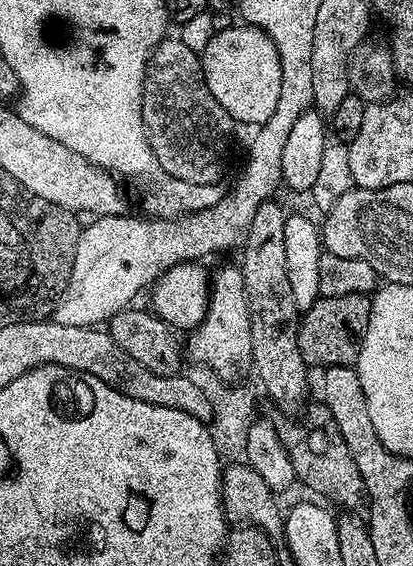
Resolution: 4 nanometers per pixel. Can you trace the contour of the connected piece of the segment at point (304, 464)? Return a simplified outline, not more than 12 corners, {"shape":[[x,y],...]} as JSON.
{"shape":[[325,405],[278,423],[294,478],[323,500],[363,502],[356,461]]}

